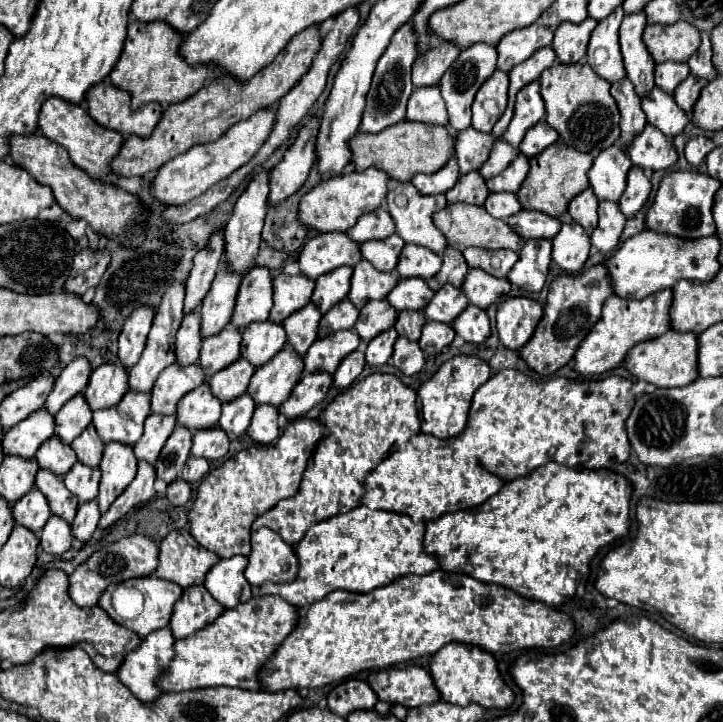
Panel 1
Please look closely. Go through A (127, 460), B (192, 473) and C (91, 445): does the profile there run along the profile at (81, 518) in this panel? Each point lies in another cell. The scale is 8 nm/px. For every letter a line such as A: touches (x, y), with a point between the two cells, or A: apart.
A: touches (98, 506)
B: apart
C: apart

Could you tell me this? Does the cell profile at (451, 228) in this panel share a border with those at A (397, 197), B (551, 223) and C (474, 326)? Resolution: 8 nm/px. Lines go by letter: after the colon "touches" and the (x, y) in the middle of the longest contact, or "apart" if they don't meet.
A: touches (438, 227)
B: touches (513, 230)
C: apart

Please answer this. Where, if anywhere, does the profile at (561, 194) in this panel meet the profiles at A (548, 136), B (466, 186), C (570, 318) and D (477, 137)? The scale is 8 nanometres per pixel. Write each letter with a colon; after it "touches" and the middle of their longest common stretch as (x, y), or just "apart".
A: touches (544, 149)
B: apart
C: apart
D: apart

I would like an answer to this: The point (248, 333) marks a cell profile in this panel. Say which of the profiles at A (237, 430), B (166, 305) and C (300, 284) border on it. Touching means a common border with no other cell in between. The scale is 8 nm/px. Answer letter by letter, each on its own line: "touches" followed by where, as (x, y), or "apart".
A: apart
B: apart
C: touches (273, 322)

